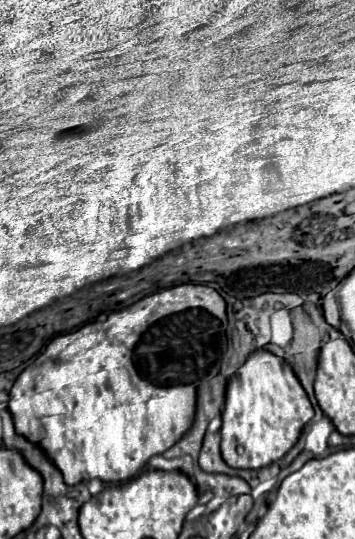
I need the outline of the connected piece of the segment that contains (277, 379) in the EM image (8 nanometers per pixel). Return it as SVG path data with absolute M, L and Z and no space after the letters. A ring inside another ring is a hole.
M260 349L254 351L246 363L232 375L230 383L228 383L228 391L226 391L226 407L222 411L222 427L220 427L220 437L222 437L222 457L224 461L234 467L234 469L262 469L268 467L270 463L282 459L298 441L302 427L314 417L314 409L312 403L306 395L306 391L302 389L298 377L294 375L294 371L290 369L290 365Z

